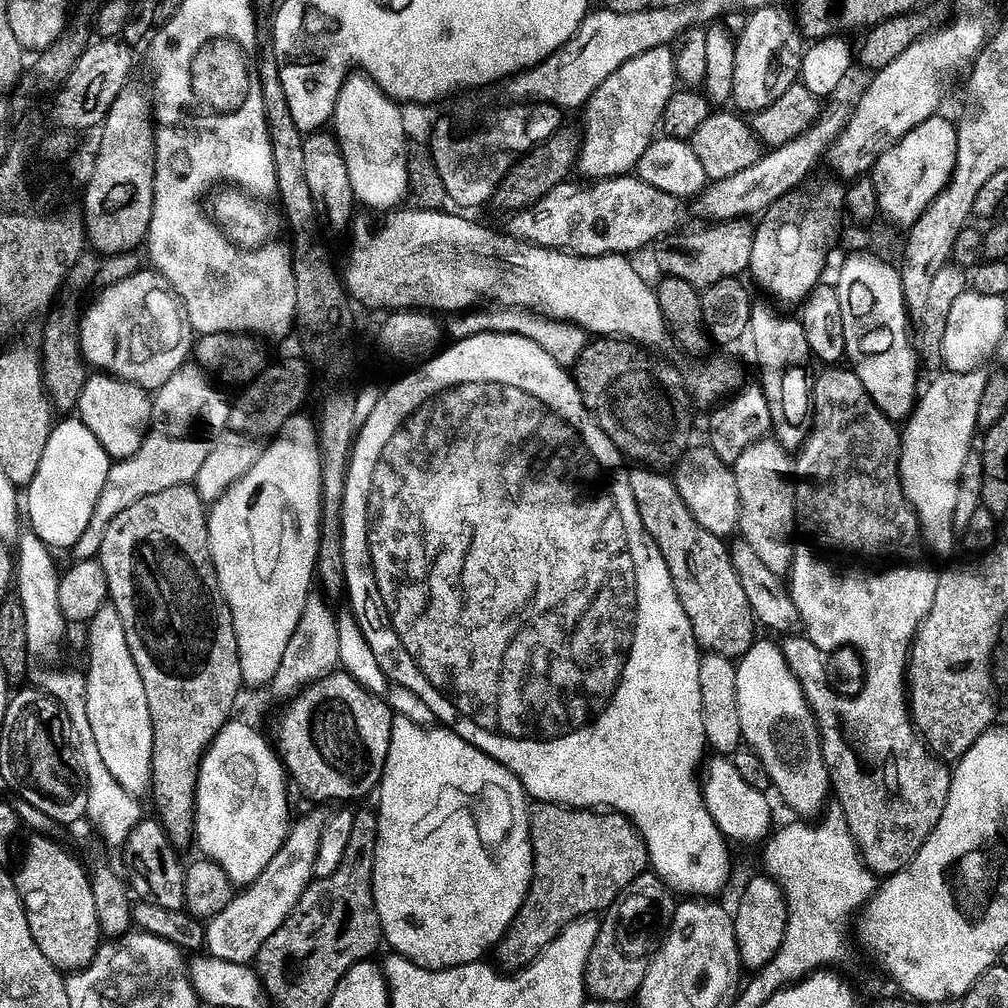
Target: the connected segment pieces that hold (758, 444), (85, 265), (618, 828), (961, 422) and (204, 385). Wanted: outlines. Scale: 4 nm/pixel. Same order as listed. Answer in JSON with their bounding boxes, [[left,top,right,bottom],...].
[[734,438,798,578],[42,252,143,414],[498,802,649,970],[900,368,989,556],[74,363,231,561]]

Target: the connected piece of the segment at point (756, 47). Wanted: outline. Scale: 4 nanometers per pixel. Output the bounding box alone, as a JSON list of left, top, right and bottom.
[731,5,806,116]

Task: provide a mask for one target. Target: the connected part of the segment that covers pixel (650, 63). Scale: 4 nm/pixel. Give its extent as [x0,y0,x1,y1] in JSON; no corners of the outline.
[578,46,678,180]

